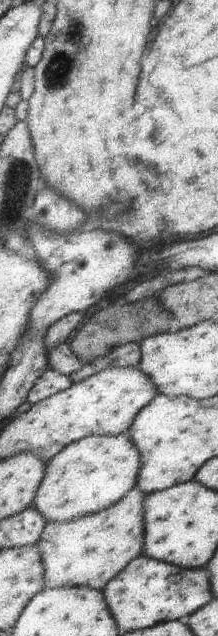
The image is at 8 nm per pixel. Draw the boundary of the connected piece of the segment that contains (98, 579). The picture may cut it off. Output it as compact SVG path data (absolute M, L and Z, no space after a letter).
M139 485L131 490L121 502L100 513L71 521L70 523L48 523L39 544L46 565L46 588L89 587L105 591L106 586L144 552L146 543L146 496L148 494Z

